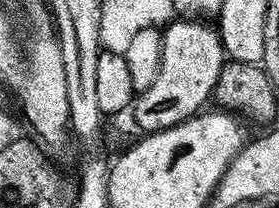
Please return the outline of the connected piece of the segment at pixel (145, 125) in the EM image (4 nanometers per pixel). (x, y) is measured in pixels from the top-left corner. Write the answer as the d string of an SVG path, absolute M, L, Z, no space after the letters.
M182 17L177 21L179 23L174 23L170 28L165 28L162 31L162 64L156 81L152 81L149 89L141 92L132 104L132 112L137 126L146 133L175 127L183 123L184 120L199 114L211 102L214 87L217 85L217 79L220 77L224 64L222 39L213 26L210 28L206 24L209 22L195 21L190 17Z

